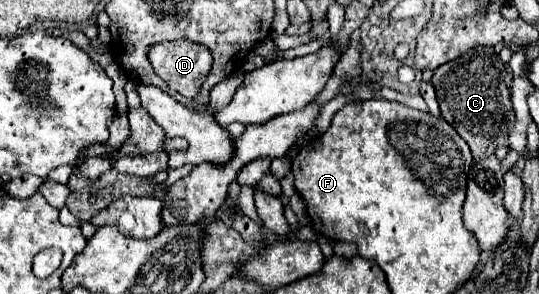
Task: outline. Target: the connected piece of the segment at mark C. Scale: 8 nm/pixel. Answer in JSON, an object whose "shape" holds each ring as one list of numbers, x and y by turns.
{"shape":[[478,50,478,54,466,54,466,58,436,68,432,84,442,118,468,142,474,160,492,156,498,146,508,148,508,134,514,128,516,116,510,102,510,88,506,88,500,78,498,54,494,50]]}

